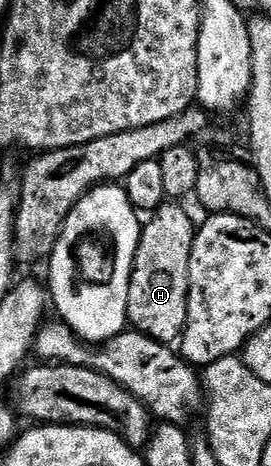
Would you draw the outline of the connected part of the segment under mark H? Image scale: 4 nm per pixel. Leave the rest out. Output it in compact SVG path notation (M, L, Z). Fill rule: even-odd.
M164 204L146 219L129 284L128 323L145 336L164 344L182 339L191 300L191 253L197 233L194 222L179 204Z

